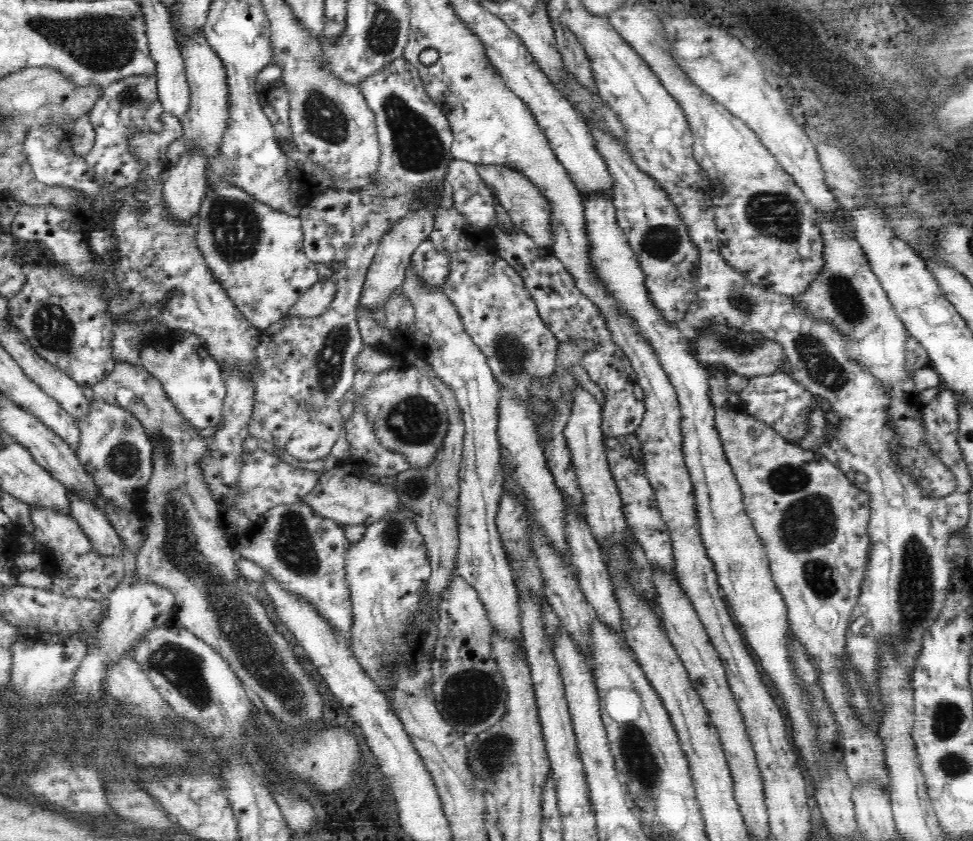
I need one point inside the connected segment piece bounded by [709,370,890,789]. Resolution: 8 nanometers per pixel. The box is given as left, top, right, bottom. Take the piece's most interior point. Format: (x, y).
(813, 522)

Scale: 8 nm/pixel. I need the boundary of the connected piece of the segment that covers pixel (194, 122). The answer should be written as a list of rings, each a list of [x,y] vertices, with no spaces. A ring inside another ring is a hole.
[[[203,31],[195,35],[194,33],[188,35],[187,41],[180,43],[179,48],[181,48],[181,55],[185,62],[185,75],[190,87],[190,109],[186,112],[186,115],[179,119],[183,133],[178,140],[168,145],[167,159],[169,166],[174,168],[180,160],[180,156],[188,150],[186,144],[195,142],[201,153],[207,158],[209,165],[220,154],[220,144],[222,144],[222,138],[224,138],[224,132],[226,132],[226,126],[228,126],[228,116],[230,116],[224,63],[208,44]]]

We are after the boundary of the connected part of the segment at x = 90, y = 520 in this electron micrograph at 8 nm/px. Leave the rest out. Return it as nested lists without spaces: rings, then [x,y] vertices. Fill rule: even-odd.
[[[68,492],[68,497],[70,497],[70,514],[90,539],[92,548],[102,556],[122,558],[119,534],[103,510],[75,492]]]

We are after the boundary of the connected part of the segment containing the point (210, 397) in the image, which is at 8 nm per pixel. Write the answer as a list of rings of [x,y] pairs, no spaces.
[[[180,331],[180,337],[182,340],[173,343],[146,342],[140,354],[142,368],[162,384],[167,397],[190,425],[198,430],[216,426],[221,421],[227,393],[224,370],[197,335]]]

